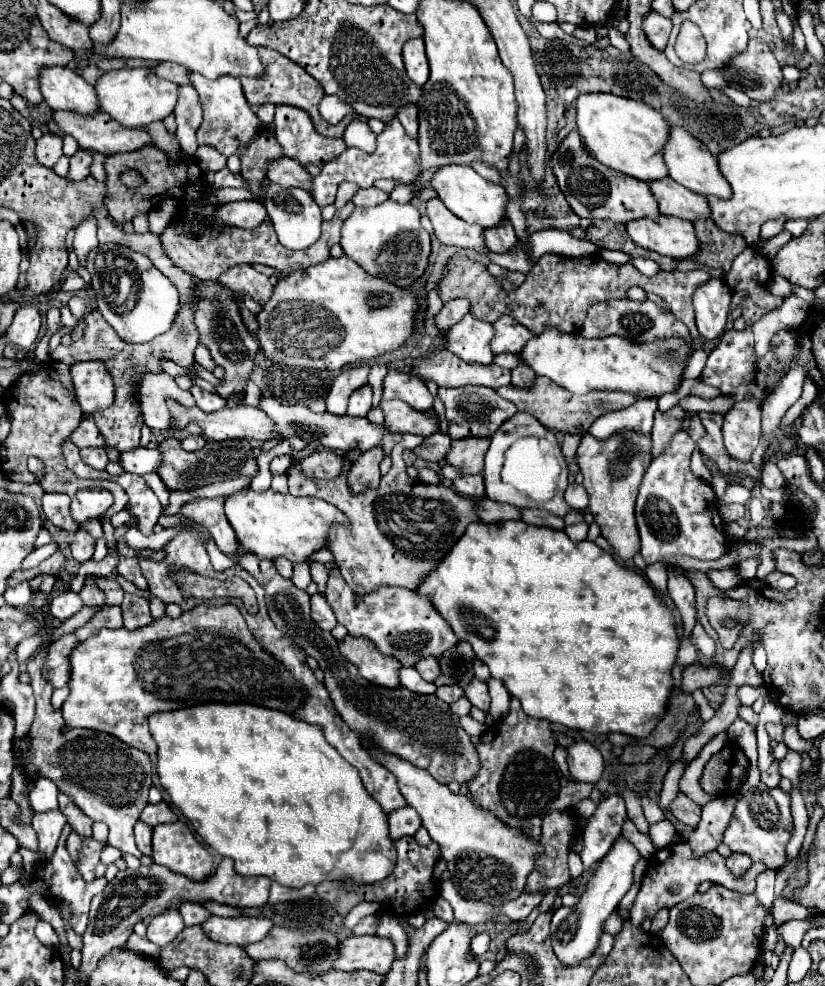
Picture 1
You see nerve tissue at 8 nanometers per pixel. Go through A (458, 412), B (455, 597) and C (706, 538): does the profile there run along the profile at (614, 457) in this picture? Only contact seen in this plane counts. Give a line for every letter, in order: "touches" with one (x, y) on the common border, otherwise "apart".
A: apart
B: touches (618, 559)
C: touches (635, 504)

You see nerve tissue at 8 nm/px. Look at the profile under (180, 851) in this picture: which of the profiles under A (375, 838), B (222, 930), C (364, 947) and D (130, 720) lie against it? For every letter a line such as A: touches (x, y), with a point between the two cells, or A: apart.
A: touches (196, 834)
B: apart
C: apart
D: apart

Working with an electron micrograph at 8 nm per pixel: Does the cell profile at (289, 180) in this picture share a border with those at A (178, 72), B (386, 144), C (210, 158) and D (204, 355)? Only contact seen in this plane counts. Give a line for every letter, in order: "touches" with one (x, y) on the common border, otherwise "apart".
A: apart
B: touches (311, 184)
C: apart
D: apart

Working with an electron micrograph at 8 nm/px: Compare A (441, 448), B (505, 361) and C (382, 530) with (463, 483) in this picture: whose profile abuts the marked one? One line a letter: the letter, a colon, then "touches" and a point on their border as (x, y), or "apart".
A: apart
B: apart
C: touches (463, 495)

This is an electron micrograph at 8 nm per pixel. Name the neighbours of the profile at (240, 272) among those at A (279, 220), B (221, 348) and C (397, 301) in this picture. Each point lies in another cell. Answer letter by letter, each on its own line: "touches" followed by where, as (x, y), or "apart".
A: apart
B: touches (228, 288)
C: touches (270, 297)

